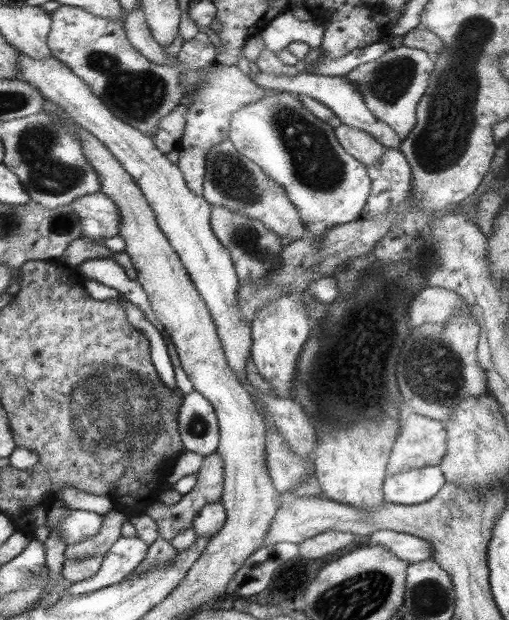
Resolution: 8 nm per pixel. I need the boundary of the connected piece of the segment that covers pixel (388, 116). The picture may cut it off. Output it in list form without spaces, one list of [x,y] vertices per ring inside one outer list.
[[[399,46],[390,48],[374,61],[358,64],[343,77],[356,87],[370,113],[390,126],[402,141],[414,128],[416,105],[426,89],[432,65],[434,61],[421,49]]]

